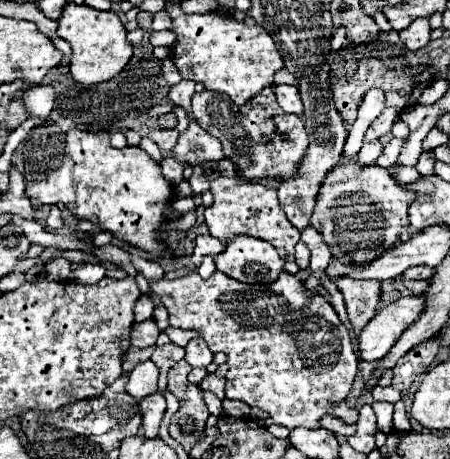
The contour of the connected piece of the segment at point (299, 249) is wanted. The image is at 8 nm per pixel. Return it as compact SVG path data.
M298 242L296 244L294 258L296 258L296 264L298 266L308 266L308 262L310 262L310 250L308 250L308 246L304 242Z

